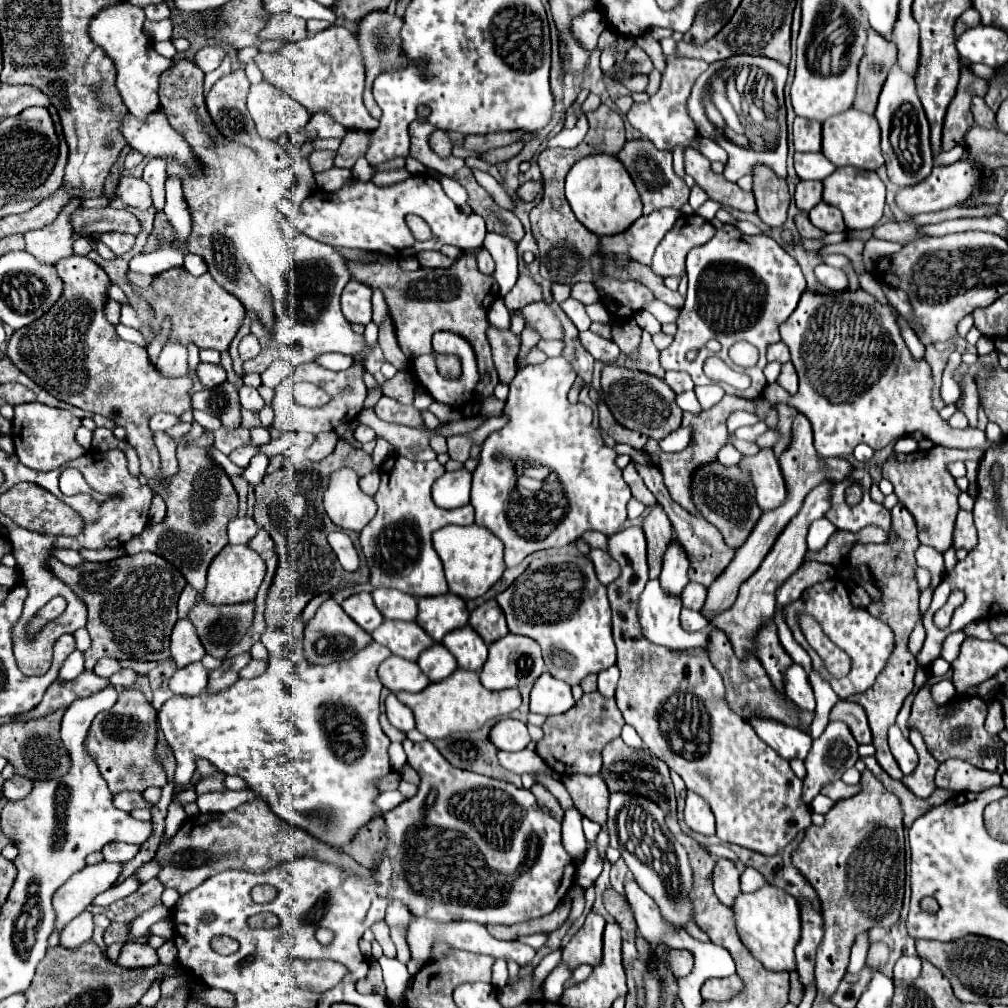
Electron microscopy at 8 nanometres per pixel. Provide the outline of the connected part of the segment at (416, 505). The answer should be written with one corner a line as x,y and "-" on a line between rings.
392,455
380,469
380,487
374,495
378,511
360,531
360,547
370,569
374,587
390,587
412,597
432,597
448,593
442,561
432,547
432,533
444,525
472,525
474,507
440,509
432,507
428,485
428,469
432,463
416,463
402,455

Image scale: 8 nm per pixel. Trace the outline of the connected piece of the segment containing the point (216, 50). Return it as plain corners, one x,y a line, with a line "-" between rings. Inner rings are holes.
218,43
206,45
206,47
202,47
202,49
196,53
196,65
198,65
204,73
210,73
210,71
214,71
214,69
220,67
224,55
226,55
226,51
224,51
222,45
218,45

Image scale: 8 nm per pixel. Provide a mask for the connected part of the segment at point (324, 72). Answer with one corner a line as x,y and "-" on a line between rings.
332,25
298,43
288,43
282,51
258,53
252,61
258,65
268,83
302,103
310,115
324,109
346,129
374,131
378,127
378,121
370,117
362,103
364,63
356,35
346,27

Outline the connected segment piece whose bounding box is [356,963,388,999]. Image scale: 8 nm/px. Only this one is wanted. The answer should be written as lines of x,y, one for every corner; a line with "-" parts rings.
370,963
368,975
356,983
356,989
358,993
380,993
384,999
388,999
384,981
382,981
382,969
378,963

